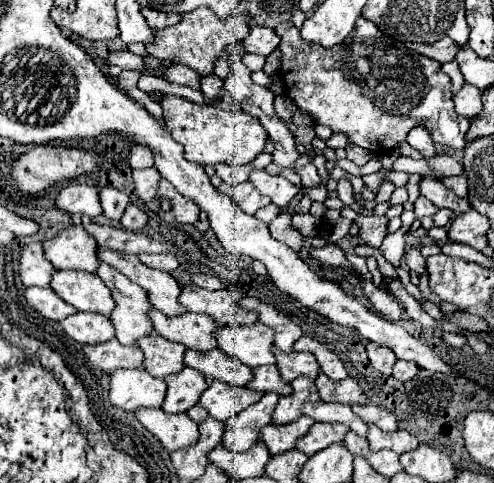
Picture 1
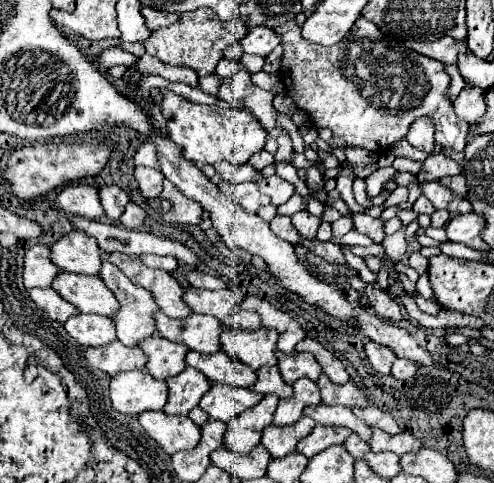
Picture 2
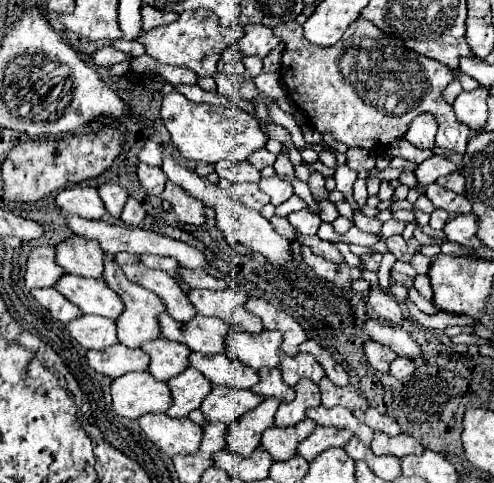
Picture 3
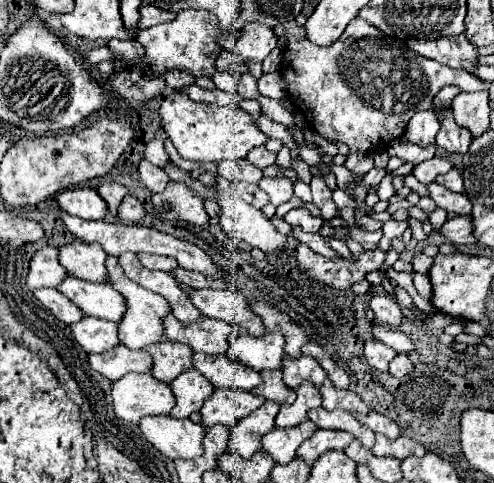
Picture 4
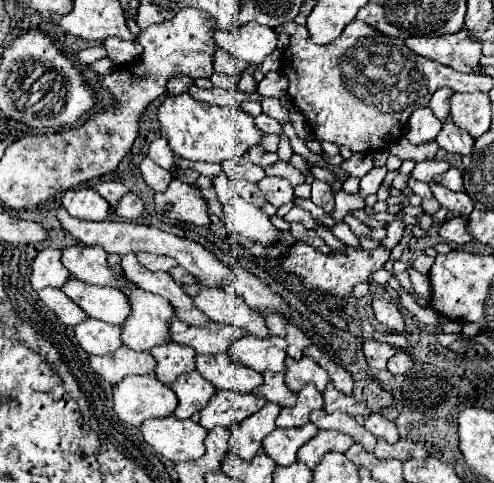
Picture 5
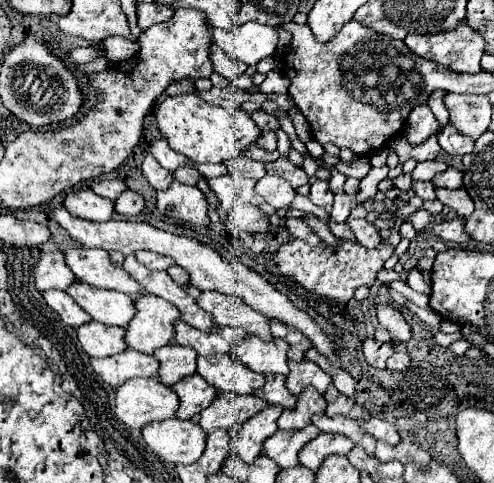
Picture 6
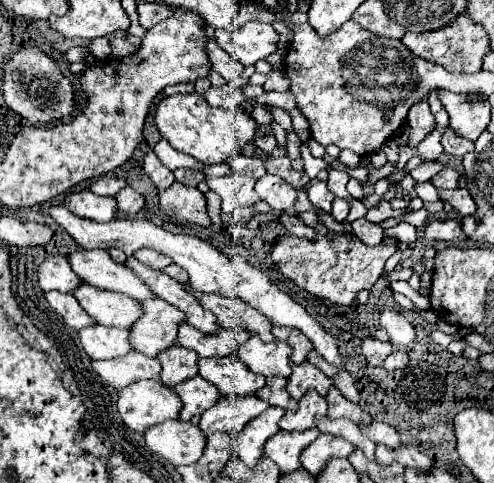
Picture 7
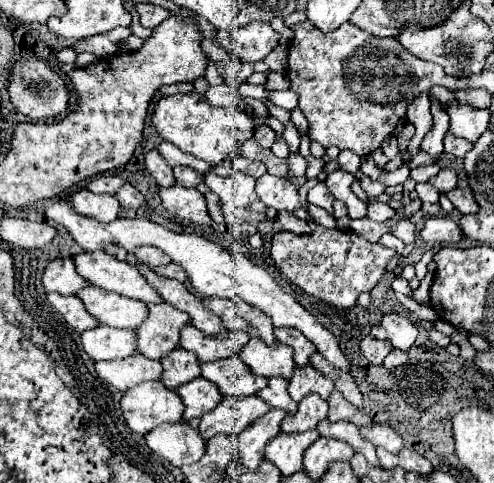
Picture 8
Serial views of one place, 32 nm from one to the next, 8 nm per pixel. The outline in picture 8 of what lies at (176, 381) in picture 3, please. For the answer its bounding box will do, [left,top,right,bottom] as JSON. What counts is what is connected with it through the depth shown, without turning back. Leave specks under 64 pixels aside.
[178,376,222,420]

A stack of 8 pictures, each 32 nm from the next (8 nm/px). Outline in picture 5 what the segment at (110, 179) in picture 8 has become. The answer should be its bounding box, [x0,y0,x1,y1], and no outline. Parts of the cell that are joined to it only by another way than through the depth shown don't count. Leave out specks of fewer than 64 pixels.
[94,180,128,206]

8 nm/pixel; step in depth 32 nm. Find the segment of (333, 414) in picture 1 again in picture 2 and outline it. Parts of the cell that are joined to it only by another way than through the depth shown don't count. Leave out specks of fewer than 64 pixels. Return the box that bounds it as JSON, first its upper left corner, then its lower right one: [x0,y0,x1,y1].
[304,404,372,442]

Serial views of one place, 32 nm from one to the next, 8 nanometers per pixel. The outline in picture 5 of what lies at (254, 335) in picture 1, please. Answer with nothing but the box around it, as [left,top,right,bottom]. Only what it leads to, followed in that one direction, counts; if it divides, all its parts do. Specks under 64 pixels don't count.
[230,336,286,372]

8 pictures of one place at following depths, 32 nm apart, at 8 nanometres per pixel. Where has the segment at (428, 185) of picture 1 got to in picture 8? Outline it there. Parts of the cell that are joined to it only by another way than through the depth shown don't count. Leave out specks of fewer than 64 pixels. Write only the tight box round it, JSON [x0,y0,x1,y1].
[446,186,478,214]

